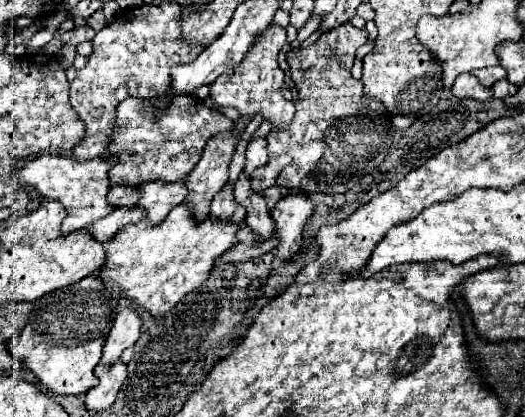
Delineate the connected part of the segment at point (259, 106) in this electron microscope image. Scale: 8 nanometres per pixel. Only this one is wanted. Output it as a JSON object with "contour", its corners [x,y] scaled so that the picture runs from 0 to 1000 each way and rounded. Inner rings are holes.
{"contour":[[[510,60],[495,79],[495,89],[480,108],[480,118],[465,132],[461,151],[450,156],[442,165],[442,175],[423,180],[419,189],[411,189],[400,204],[400,233],[404,233],[408,252],[415,261],[446,257],[469,285],[484,285],[488,276],[499,276],[499,285],[514,290],[522,309],[533,309],[533,305],[541,309],[556,290],[556,281],[560,281],[560,247],[545,242],[526,218],[526,213],[533,213],[541,204],[541,170],[530,161],[530,146],[526,146],[533,118],[541,108],[545,108],[545,70]]]}

